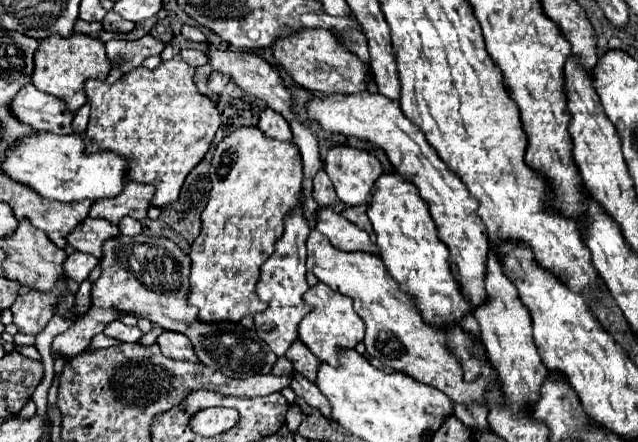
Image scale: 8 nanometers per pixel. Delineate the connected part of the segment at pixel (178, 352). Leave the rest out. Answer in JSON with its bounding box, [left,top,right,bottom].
[158,331,200,363]

